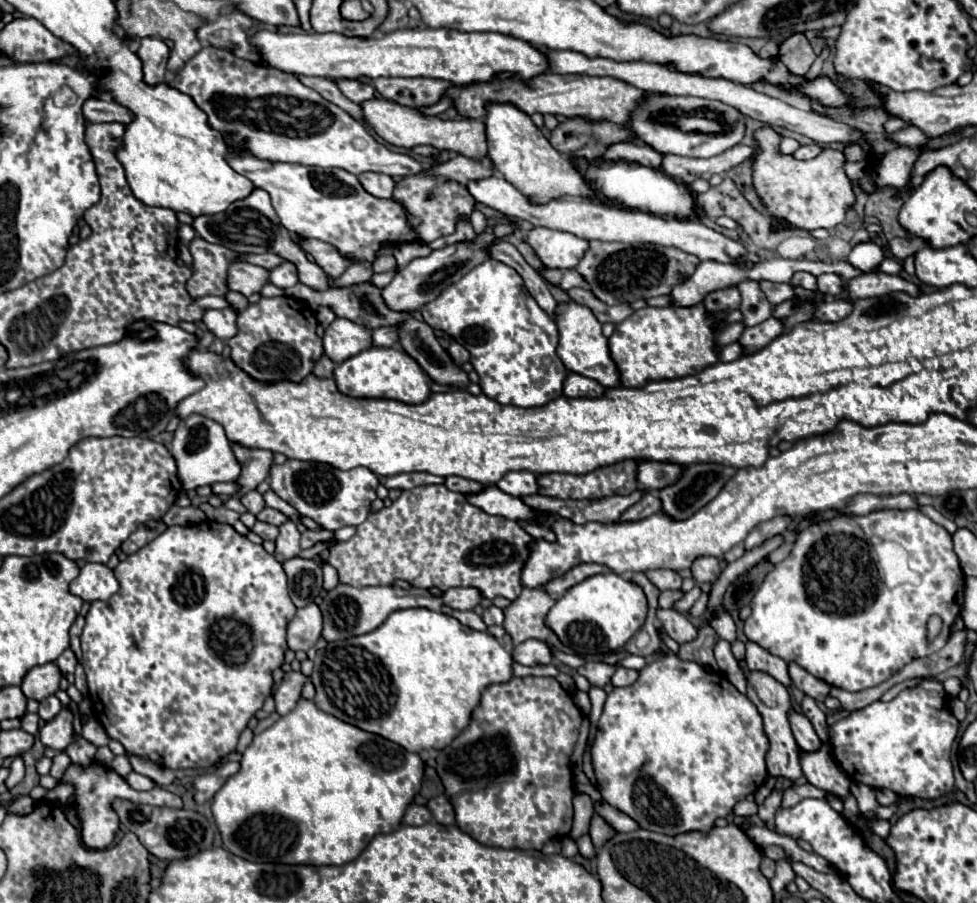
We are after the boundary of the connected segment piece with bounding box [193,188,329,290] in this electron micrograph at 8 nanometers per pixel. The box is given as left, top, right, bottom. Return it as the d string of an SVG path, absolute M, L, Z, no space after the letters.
M253 188L247 198L235 200L233 204L229 204L229 208L225 212L219 212L219 214L213 214L213 216L197 216L193 220L193 228L203 240L227 246L235 252L245 252L245 254L273 252L273 254L279 254L281 258L287 258L297 266L299 280L303 284L307 284L315 290L325 290L329 286L329 278L325 276L325 272L317 264L313 264L305 258L305 252L291 238L289 230L285 226L281 226L279 216L275 214L275 210L271 206L269 194L261 188Z

